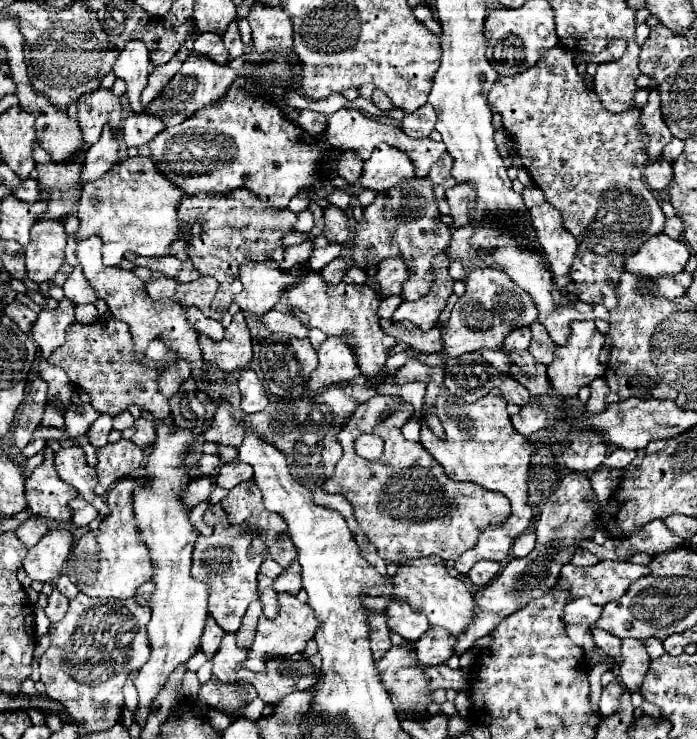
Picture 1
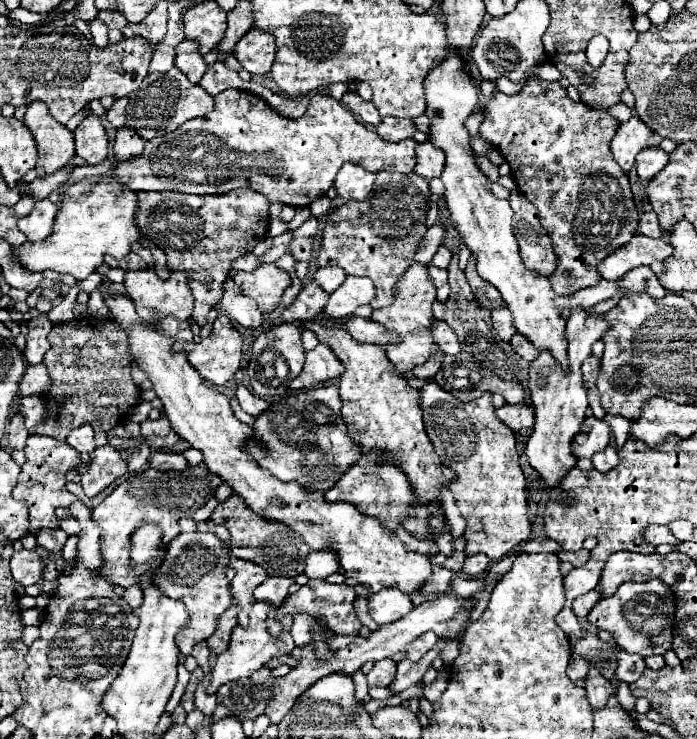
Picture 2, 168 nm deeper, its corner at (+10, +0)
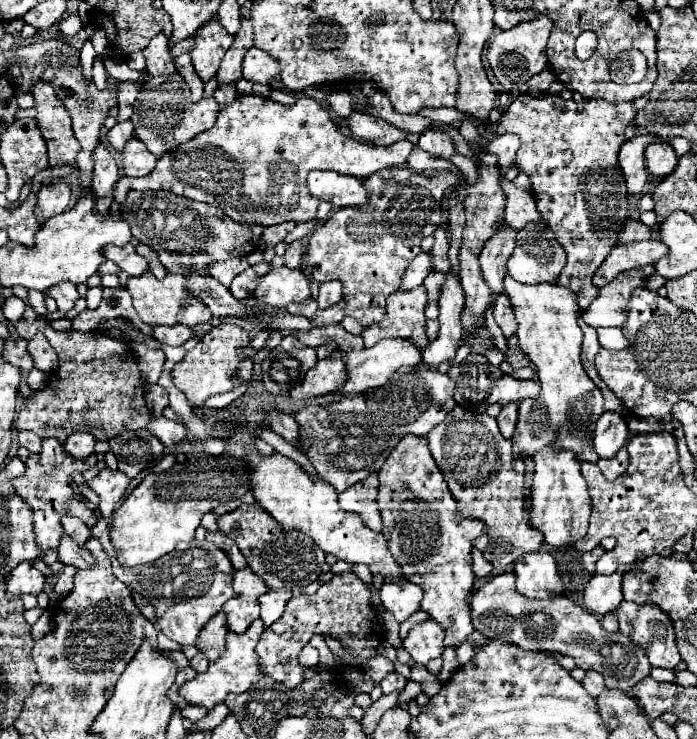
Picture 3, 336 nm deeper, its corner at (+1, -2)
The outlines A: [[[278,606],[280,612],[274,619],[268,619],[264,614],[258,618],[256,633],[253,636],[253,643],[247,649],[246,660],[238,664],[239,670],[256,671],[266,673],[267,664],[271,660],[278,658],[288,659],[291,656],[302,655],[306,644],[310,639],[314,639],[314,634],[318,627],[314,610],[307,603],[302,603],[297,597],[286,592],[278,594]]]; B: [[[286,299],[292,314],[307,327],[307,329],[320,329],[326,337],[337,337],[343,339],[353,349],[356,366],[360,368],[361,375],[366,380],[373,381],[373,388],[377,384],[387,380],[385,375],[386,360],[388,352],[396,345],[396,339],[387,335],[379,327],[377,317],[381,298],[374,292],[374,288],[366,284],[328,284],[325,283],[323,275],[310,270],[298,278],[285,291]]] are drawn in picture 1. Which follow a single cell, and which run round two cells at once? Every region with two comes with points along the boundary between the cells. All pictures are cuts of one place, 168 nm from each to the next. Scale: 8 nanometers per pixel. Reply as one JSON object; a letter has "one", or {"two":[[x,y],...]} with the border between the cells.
{"A":"one","B":"one"}

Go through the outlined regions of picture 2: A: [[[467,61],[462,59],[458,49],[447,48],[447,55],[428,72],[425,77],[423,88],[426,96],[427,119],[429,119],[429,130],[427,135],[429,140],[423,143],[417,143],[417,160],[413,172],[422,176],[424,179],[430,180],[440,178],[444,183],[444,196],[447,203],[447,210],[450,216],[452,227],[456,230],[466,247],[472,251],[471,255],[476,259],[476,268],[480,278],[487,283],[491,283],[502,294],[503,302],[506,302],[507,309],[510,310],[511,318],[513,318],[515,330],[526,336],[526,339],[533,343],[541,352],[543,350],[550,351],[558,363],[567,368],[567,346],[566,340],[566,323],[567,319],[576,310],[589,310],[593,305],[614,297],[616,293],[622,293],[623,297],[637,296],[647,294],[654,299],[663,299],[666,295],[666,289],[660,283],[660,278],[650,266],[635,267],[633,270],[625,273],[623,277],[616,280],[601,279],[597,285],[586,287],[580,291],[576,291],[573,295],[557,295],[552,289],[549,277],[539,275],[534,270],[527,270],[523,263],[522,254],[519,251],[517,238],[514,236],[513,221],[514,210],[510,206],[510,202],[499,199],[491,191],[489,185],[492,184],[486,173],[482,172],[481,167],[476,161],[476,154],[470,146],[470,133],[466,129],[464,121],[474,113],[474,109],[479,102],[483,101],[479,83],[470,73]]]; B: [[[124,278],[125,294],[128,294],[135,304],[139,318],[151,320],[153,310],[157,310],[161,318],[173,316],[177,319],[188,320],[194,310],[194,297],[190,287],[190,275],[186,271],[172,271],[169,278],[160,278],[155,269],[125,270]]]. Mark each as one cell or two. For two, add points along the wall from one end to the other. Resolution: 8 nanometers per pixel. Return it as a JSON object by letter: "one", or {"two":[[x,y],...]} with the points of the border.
{"A":{"two":[[429,139],[444,155],[443,170],[438,177]]},"B":"one"}

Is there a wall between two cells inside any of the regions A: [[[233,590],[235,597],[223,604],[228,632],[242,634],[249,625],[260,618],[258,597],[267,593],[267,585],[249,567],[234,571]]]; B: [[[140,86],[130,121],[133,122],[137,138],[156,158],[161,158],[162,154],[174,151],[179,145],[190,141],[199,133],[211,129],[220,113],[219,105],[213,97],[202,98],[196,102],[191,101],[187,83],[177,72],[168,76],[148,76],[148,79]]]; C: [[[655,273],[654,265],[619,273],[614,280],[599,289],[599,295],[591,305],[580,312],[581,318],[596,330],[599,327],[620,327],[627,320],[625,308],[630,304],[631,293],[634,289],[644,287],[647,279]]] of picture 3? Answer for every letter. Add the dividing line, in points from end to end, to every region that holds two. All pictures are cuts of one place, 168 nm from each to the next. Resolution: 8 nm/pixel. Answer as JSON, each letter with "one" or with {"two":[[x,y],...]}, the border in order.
{"A":"one","B":"one","C":"one"}

